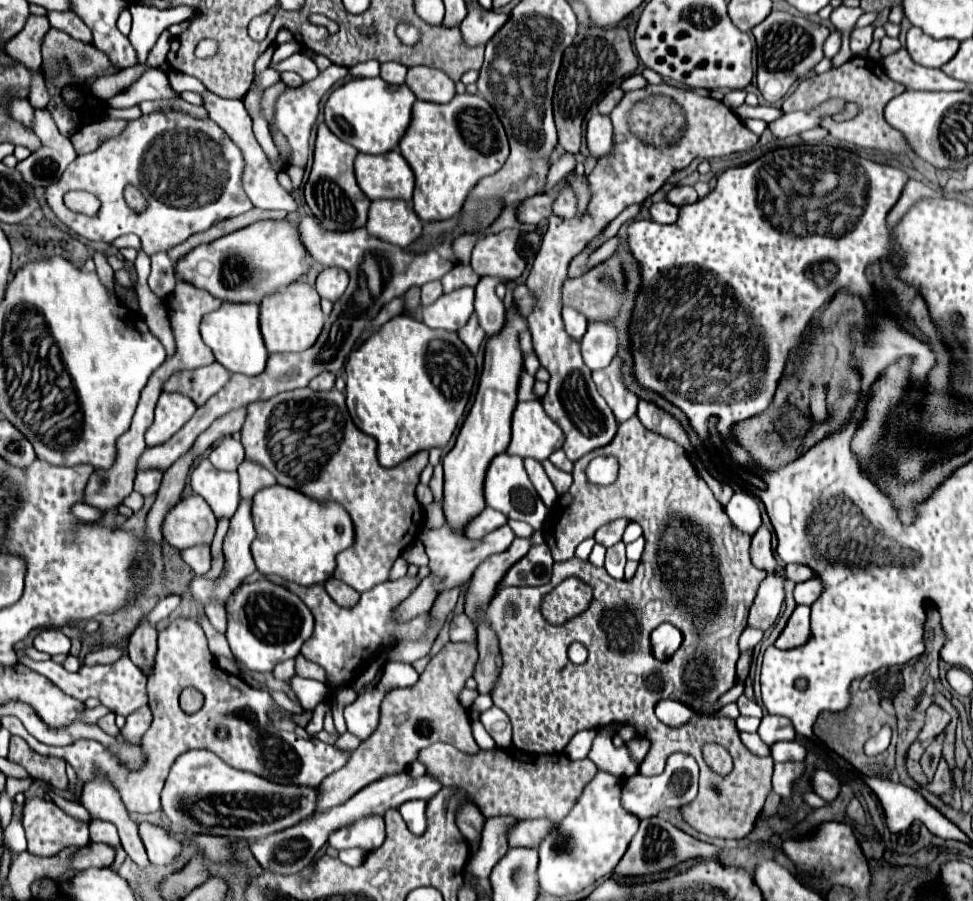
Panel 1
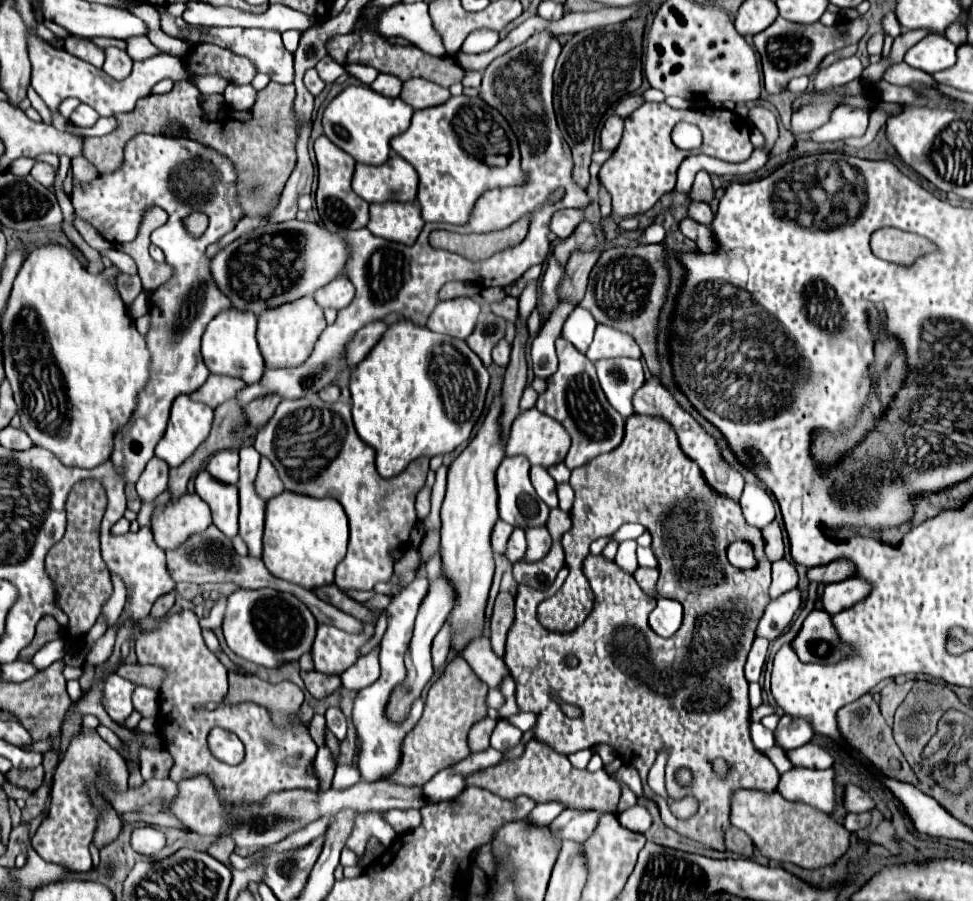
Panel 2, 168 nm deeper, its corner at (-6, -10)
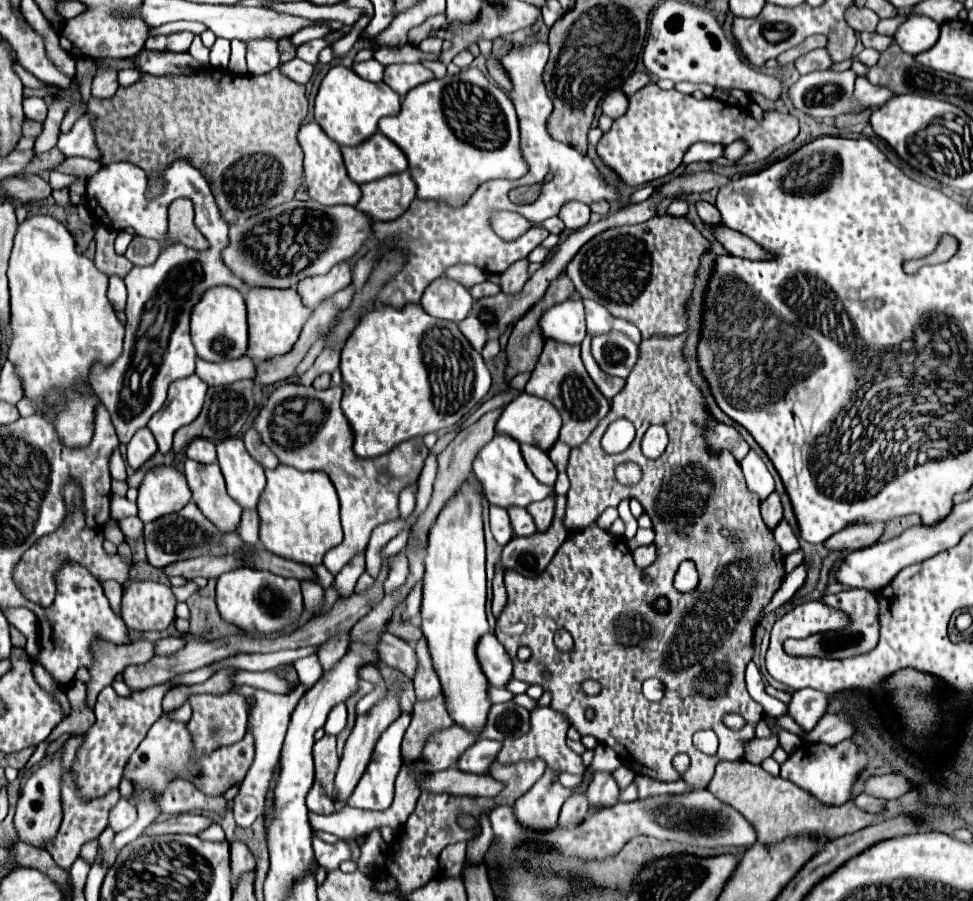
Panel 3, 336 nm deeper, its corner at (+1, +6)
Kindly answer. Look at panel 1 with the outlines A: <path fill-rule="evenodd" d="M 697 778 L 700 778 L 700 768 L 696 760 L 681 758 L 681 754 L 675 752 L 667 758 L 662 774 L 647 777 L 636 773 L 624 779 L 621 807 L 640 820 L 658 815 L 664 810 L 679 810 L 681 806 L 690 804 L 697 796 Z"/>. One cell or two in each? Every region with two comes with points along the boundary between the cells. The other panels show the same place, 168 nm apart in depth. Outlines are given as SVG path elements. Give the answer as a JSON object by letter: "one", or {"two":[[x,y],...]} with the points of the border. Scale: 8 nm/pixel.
{"A":"one"}

